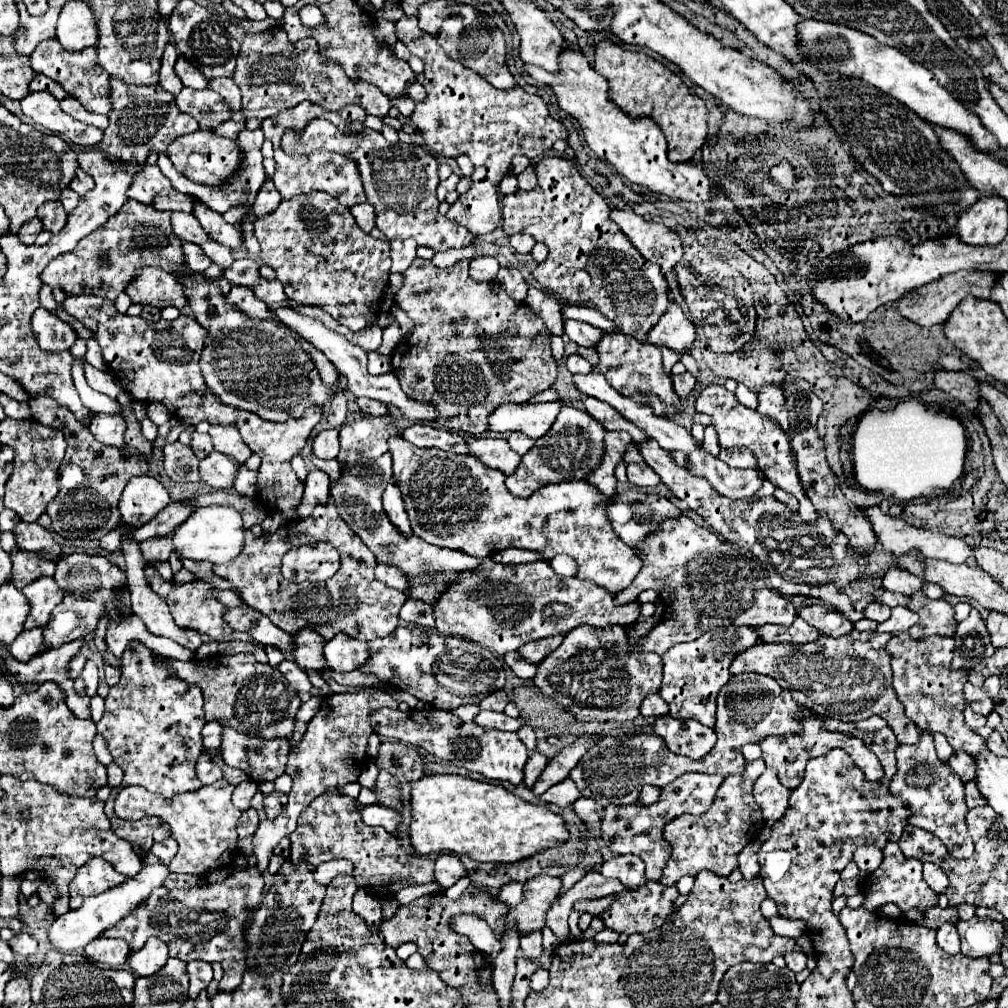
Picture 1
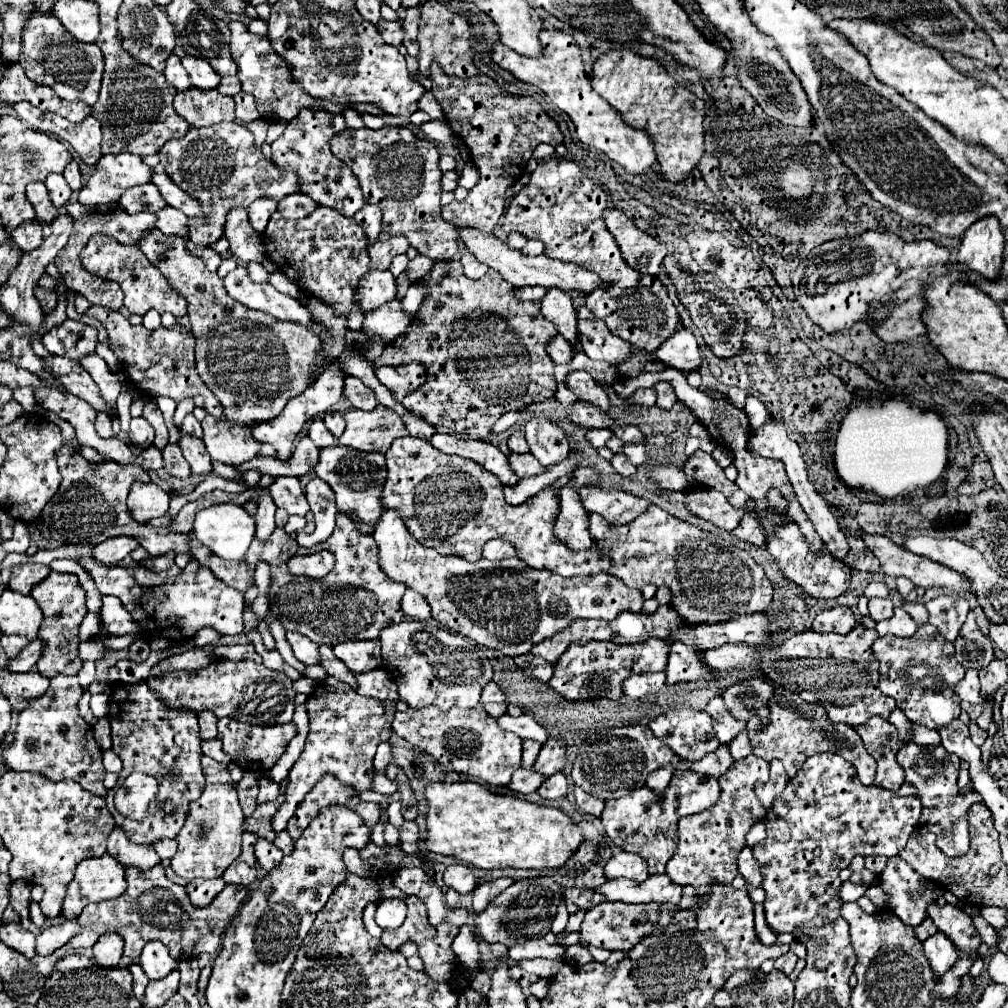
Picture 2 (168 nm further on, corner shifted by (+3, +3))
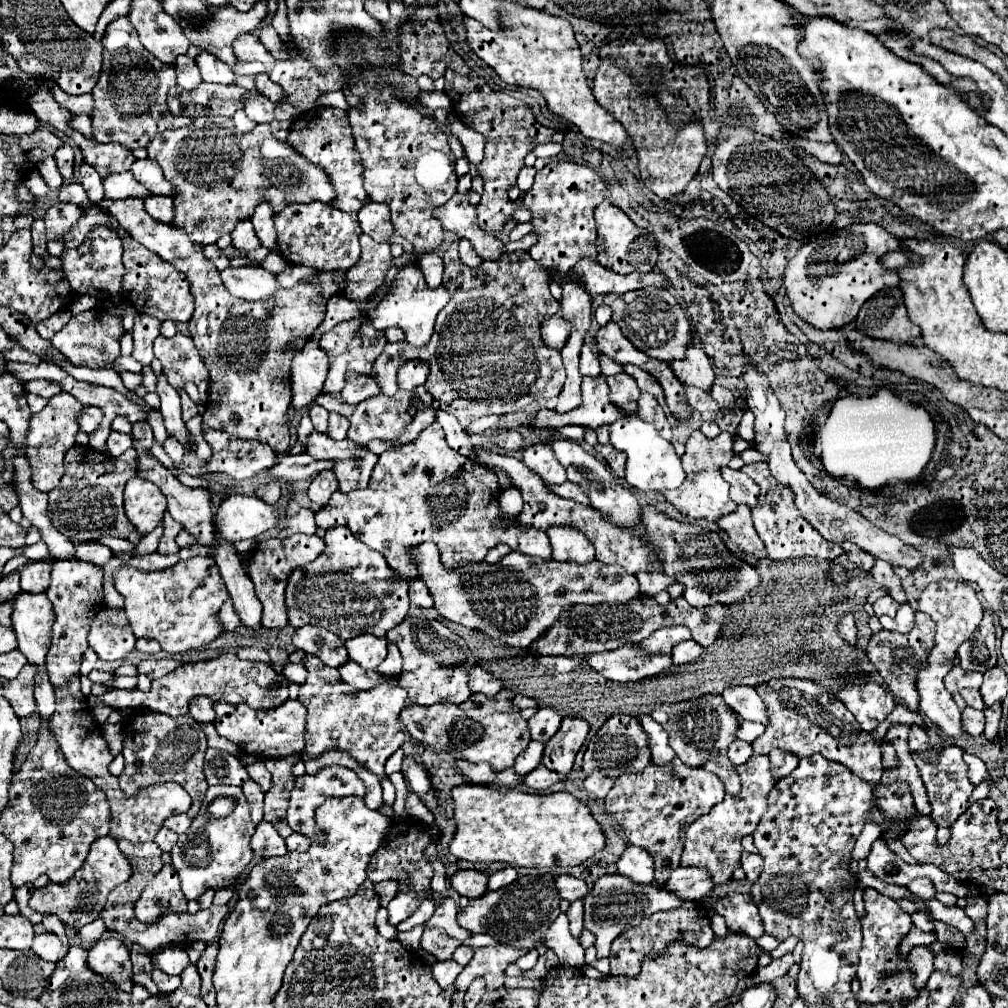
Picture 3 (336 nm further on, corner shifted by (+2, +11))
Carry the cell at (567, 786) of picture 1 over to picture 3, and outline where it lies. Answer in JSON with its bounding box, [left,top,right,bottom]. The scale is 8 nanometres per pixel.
[526,765,562,791]

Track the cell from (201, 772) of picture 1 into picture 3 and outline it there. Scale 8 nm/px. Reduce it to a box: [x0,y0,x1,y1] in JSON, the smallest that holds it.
[204,749,248,785]

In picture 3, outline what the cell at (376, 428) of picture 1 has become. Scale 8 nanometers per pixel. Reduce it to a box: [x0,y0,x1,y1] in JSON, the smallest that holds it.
[316,391,414,445]

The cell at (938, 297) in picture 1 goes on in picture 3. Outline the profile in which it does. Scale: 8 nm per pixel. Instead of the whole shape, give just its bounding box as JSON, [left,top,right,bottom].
[856,287,920,343]

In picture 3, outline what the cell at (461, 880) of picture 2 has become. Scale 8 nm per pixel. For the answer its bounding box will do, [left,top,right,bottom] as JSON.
[450,869,488,899]

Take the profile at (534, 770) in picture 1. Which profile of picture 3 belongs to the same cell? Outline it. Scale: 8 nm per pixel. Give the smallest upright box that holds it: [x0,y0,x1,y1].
[542,717,588,777]

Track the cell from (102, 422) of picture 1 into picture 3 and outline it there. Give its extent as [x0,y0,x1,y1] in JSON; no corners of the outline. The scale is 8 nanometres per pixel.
[80,407,104,433]

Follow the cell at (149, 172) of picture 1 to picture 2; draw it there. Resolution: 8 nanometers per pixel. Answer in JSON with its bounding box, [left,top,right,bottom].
[79,153,151,205]

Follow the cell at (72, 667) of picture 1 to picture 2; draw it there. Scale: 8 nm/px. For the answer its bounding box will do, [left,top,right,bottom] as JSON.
[79,637,107,661]

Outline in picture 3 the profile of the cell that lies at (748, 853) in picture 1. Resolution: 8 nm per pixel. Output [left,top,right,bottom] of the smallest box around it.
[742,853,762,883]

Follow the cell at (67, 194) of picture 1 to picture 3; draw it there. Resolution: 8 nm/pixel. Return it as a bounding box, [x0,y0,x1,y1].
[38,157,64,191]

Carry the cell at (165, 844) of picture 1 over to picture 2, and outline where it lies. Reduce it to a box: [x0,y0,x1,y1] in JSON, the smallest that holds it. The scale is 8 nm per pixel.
[153,839,177,859]

